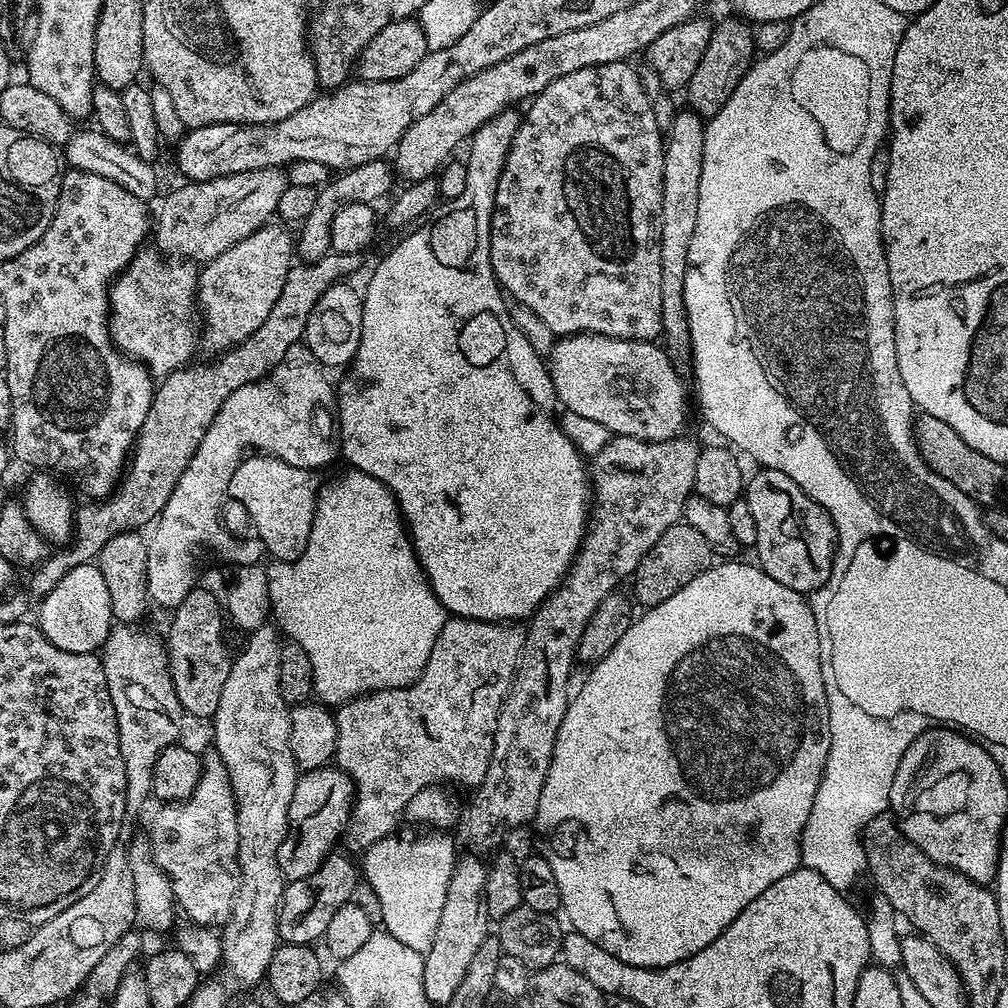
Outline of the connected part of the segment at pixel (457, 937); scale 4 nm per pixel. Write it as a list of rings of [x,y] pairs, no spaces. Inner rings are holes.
[[[464,855],[457,859],[446,903],[442,906],[442,918],[438,918],[438,930],[434,930],[434,942],[430,942],[430,950],[423,953],[422,984],[426,986],[426,996],[434,1006],[447,1006],[450,998],[454,998],[458,986],[462,986],[462,978],[466,978],[466,970],[479,944],[490,934],[490,917],[484,901],[487,877],[488,864],[485,861]]]

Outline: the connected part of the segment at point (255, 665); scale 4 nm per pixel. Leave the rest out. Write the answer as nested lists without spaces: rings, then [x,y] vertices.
[[[267,622],[247,638],[249,640],[245,642],[244,649],[235,653],[226,686],[222,686],[222,698],[218,698],[218,710],[211,717],[210,725],[212,724],[212,736],[216,739],[215,755],[219,756],[230,774],[238,818],[240,889],[236,892],[232,915],[222,928],[222,972],[228,975],[230,983],[252,988],[259,980],[261,983],[265,979],[270,958],[274,958],[280,940],[280,903],[284,901],[286,881],[276,852],[288,833],[290,798],[294,798],[298,769],[290,750],[290,706],[282,698],[278,682],[278,670],[282,662],[281,633]]]

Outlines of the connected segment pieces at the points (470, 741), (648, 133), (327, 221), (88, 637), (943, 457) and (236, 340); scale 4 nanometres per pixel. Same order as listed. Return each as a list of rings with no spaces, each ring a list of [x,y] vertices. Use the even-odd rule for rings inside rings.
[[[445,619],[442,630],[434,642],[434,650],[430,650],[430,658],[426,658],[426,666],[422,670],[422,674],[409,688],[387,688],[377,692],[366,692],[363,696],[355,696],[352,700],[347,700],[335,709],[338,742],[336,743],[334,764],[352,779],[352,784],[356,788],[356,799],[352,801],[352,819],[348,822],[346,840],[349,840],[357,850],[374,846],[382,838],[393,835],[399,829],[396,827],[399,826],[400,819],[405,819],[411,799],[420,791],[437,786],[451,786],[450,784],[461,784],[462,787],[468,788],[467,790],[472,790],[482,782],[482,778],[486,778],[486,770],[490,766],[490,754],[494,750],[494,734],[498,726],[498,714],[512,685],[512,679],[516,676],[516,667],[524,649],[524,634],[525,629],[512,622],[495,624],[485,620]]]
[[[619,60],[602,66],[590,66],[586,70],[574,70],[574,74],[566,74],[562,78],[550,82],[550,86],[546,86],[546,90],[542,90],[534,97],[534,102],[527,105],[527,107],[529,106],[528,113],[526,111],[523,113],[520,129],[516,132],[512,149],[506,158],[506,166],[502,170],[502,178],[498,178],[498,194],[494,198],[492,233],[490,234],[490,258],[492,259],[492,269],[496,275],[496,281],[515,303],[526,306],[526,310],[534,310],[534,314],[538,314],[538,318],[542,318],[542,322],[546,322],[546,326],[550,326],[550,330],[556,333],[557,337],[577,336],[579,332],[589,332],[595,336],[609,336],[615,340],[647,340],[652,342],[664,330],[662,326],[662,250],[660,249],[660,235],[662,234],[662,166],[664,165],[665,137],[654,120],[651,100],[647,97],[646,90],[643,89],[638,71],[635,67],[631,68],[632,66],[631,63]]]
[[[387,159],[366,162],[357,168],[349,168],[333,175],[328,183],[323,185],[317,191],[314,210],[299,225],[300,236],[298,232],[298,256],[301,261],[320,260],[332,251],[330,242],[330,226],[334,222],[334,214],[342,206],[359,204],[361,202],[377,202],[392,188],[394,181],[394,168]]]
[[[97,563],[74,567],[39,604],[38,626],[52,645],[70,653],[94,654],[103,649],[114,621],[110,594],[104,591],[101,570]]]
[[[917,415],[914,420],[914,431],[920,457],[938,475],[946,478],[946,482],[954,482],[954,486],[958,486],[962,494],[966,494],[981,506],[992,506],[997,503],[995,500],[1000,496],[1001,465],[986,458],[986,454],[978,454],[978,450],[966,446],[966,442],[958,438],[958,433],[952,427],[946,426],[946,422],[941,422],[933,416]]]
[[[276,222],[265,224],[199,269],[195,293],[202,313],[202,348],[211,354],[219,354],[250,338],[266,322],[270,310],[274,310],[274,302],[278,302],[278,294],[286,286],[286,274],[290,274],[294,263],[293,233],[291,236],[279,226],[284,227]]]

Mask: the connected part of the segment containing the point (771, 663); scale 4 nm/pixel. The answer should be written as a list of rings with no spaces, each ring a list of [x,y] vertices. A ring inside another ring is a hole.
[[[732,560],[729,564],[717,563],[715,566],[708,568],[694,582],[686,582],[678,594],[670,594],[666,602],[658,606],[641,611],[633,619],[630,630],[618,638],[618,646],[606,654],[606,658],[597,660],[591,665],[588,677],[584,680],[584,685],[580,689],[575,689],[574,695],[568,701],[568,709],[562,718],[562,726],[558,726],[556,731],[556,741],[552,751],[552,761],[546,774],[546,780],[542,786],[542,796],[538,798],[538,810],[534,821],[534,829],[540,835],[539,851],[550,862],[550,870],[554,870],[554,878],[558,878],[558,890],[560,891],[560,907],[563,915],[568,915],[568,920],[575,931],[586,934],[590,942],[602,946],[602,950],[607,950],[609,954],[614,954],[622,962],[630,966],[639,968],[665,968],[674,966],[674,962],[682,962],[698,950],[706,950],[766,886],[778,882],[778,878],[786,878],[786,874],[793,872],[795,868],[801,867],[800,862],[800,836],[804,833],[806,818],[810,818],[810,806],[814,806],[814,794],[820,785],[820,779],[826,766],[826,758],[830,750],[830,730],[828,729],[828,699],[826,698],[826,686],[822,682],[822,666],[820,665],[820,643],[818,642],[818,622],[814,618],[814,610],[810,603],[809,597],[798,590],[790,590],[790,586],[782,586],[782,582],[774,582],[770,574],[766,574],[755,563],[739,564],[738,561]]]

